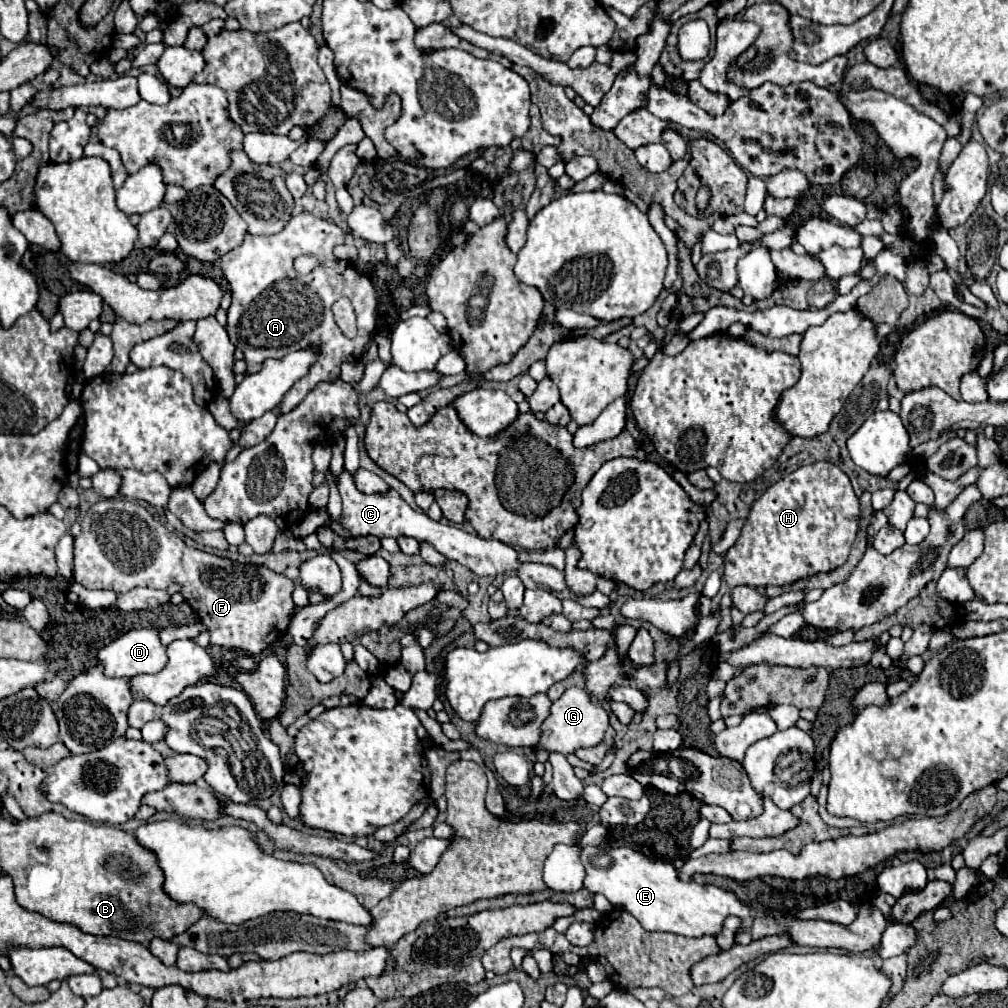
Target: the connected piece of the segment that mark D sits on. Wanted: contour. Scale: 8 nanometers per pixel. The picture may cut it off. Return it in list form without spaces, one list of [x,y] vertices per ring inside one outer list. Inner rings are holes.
[[[132,629],[104,645],[96,653],[106,677],[134,677],[158,673],[166,665],[166,649],[158,641],[156,629]]]

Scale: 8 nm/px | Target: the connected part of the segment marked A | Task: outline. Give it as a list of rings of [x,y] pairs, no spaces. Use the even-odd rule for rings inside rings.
[[[300,213],[300,215],[294,215],[290,219],[290,223],[276,235],[268,235],[268,237],[266,235],[262,235],[262,237],[246,235],[240,247],[232,249],[230,253],[226,253],[220,259],[222,273],[232,291],[232,305],[228,309],[228,327],[226,329],[228,329],[230,341],[244,353],[244,359],[246,359],[244,375],[256,373],[262,367],[262,361],[266,357],[284,357],[286,353],[290,353],[294,349],[304,349],[306,345],[312,345],[312,343],[320,345],[320,349],[322,349],[318,361],[310,367],[310,373],[302,381],[298,381],[298,385],[294,385],[294,389],[290,389],[290,393],[286,393],[286,397],[280,405],[280,411],[284,411],[284,413],[294,409],[294,405],[298,405],[298,401],[302,401],[308,395],[308,391],[314,389],[314,385],[318,385],[318,381],[336,379],[340,375],[342,363],[360,361],[364,355],[364,345],[372,339],[372,335],[376,331],[376,305],[378,303],[376,303],[376,291],[374,291],[370,279],[366,275],[360,275],[348,261],[336,259],[332,255],[332,247],[344,243],[344,239],[346,239],[346,233],[336,223],[318,219],[310,213]],[[304,253],[316,255],[322,261],[322,267],[314,269],[308,275],[296,273],[296,277],[294,277],[292,261],[294,261],[294,257],[304,255]],[[338,297],[348,297],[354,305],[354,311],[358,317],[358,335],[354,339],[344,337],[344,333],[340,331],[340,327],[334,321],[330,307]]]

